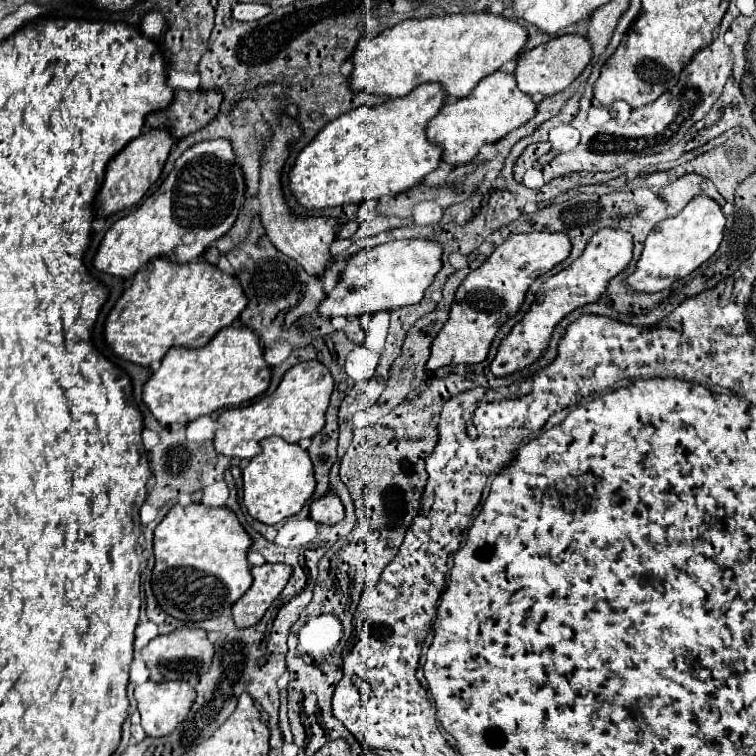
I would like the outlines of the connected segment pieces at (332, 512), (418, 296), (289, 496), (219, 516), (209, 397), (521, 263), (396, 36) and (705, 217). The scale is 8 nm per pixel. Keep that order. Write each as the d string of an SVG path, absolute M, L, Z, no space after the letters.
M328 492L310 502L310 518L322 524L336 524L344 518L344 506L334 492Z
M392 240L360 250L358 254L350 256L346 268L340 272L340 280L336 282L334 290L326 294L318 314L324 318L348 318L418 304L424 296L424 290L432 284L442 266L440 254L442 246L430 240Z
M278 436L264 438L260 442L262 452L248 462L242 470L244 480L244 506L248 514L264 524L278 524L280 520L294 516L302 510L304 502L314 494L314 470L306 450L298 444L290 444Z
M174 504L154 530L156 564L152 570L152 592L160 608L166 614L184 622L200 622L214 616L230 616L230 608L234 606L234 602L252 586L250 564L246 560L250 544L250 536L246 534L232 510L208 508L204 504Z
M228 326L220 330L206 346L202 348L172 348L160 362L160 368L152 372L148 382L142 388L142 400L160 424L188 424L204 414L212 414L218 408L240 406L266 392L270 384L270 366L264 362L264 352L258 334L250 328Z
M562 232L514 234L502 242L486 262L472 270L458 286L456 298L450 306L450 316L432 342L432 354L426 368L436 370L448 364L478 364L486 360L488 346L492 344L498 328L518 312L532 282L568 258L570 246L568 236Z
M486 12L404 20L378 36L360 38L350 56L350 88L398 98L410 94L420 84L438 82L450 100L458 100L470 94L484 76L516 58L524 42L526 30L518 22Z
M706 196L692 198L678 216L662 220L660 226L648 234L636 270L624 282L638 292L660 292L672 286L672 282L688 276L718 250L724 234L724 224L726 218L714 200Z

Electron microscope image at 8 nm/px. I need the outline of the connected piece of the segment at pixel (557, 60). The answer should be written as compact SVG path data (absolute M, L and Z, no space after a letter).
M574 34L556 36L556 38L548 40L546 44L540 44L534 50L522 52L518 56L516 70L514 70L516 84L528 96L552 96L556 92L562 92L586 68L586 64L590 62L590 56L592 56L590 52L592 52L590 42L582 36L574 36Z

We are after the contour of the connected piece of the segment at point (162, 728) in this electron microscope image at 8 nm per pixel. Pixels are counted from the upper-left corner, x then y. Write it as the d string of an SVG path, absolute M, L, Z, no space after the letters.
M148 680L134 690L134 696L146 734L168 736L188 716L196 690L184 680Z

